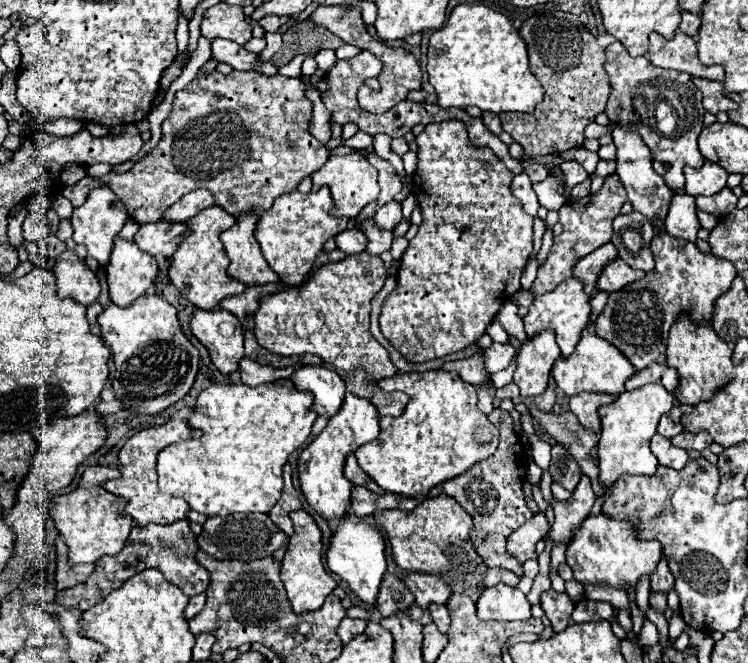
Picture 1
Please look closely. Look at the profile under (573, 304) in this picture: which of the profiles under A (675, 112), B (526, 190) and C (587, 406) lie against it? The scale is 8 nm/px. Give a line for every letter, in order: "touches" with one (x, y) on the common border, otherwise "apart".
A: apart
B: apart
C: apart

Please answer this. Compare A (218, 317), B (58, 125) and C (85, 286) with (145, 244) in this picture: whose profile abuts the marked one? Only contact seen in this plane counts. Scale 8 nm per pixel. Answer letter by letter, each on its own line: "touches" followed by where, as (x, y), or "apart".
A: apart
B: apart
C: apart

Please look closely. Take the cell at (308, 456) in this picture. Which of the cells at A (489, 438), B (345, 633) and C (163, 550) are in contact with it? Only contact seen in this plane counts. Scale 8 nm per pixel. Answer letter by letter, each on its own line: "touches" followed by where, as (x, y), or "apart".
A: touches (372, 439)
B: apart
C: apart

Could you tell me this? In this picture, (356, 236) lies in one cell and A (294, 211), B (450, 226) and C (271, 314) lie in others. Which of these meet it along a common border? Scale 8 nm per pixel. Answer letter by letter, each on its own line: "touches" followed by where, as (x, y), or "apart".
A: touches (342, 231)
B: apart
C: touches (356, 253)

